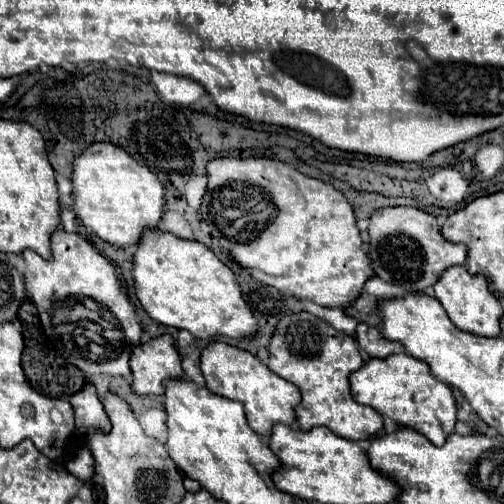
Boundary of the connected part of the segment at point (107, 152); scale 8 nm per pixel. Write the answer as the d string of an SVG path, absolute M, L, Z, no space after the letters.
M95 142L73 160L73 212L101 240L113 246L133 246L145 228L155 228L163 212L163 186L159 178L129 156L121 146Z

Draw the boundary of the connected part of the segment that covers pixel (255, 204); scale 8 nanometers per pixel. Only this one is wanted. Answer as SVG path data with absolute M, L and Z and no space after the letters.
M217 158L209 160L205 170L209 182L199 208L201 218L205 218L213 240L217 240L239 266L263 272L253 274L263 284L273 284L277 290L287 290L295 298L321 306L345 308L361 294L361 286L373 276L373 270L367 254L361 250L363 242L355 226L353 208L339 190L327 182L307 178L299 170L293 172L289 164L271 158Z

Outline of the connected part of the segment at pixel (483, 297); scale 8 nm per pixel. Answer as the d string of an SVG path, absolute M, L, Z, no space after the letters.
M451 266L433 284L433 292L435 292L435 298L443 304L449 320L453 320L453 324L459 330L465 330L477 336L499 336L501 334L499 316L503 312L503 306L491 294L487 280L483 276L469 274L465 266Z

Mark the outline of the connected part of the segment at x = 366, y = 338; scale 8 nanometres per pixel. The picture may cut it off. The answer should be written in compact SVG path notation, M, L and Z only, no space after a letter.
M357 324L357 344L361 350L365 350L369 356L375 358L387 358L389 354L403 352L399 342L391 342L383 338L377 328L371 328L367 324Z

